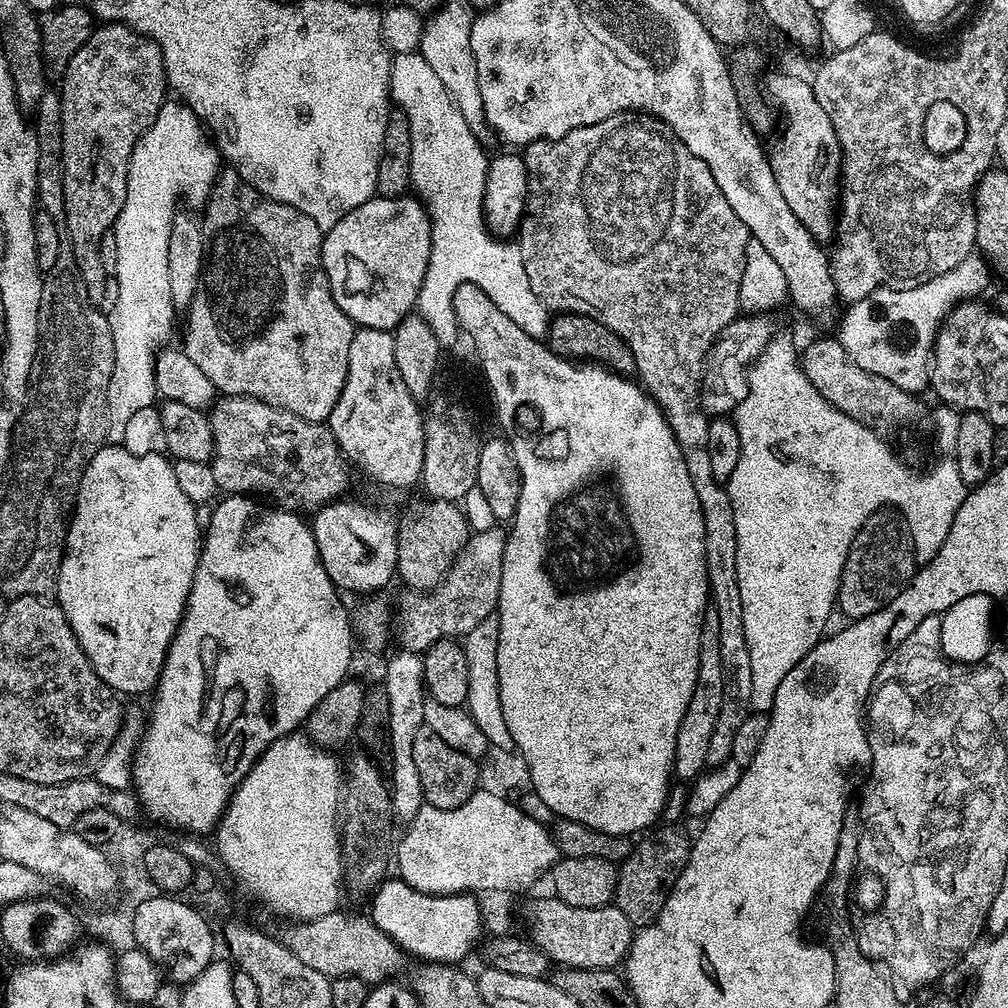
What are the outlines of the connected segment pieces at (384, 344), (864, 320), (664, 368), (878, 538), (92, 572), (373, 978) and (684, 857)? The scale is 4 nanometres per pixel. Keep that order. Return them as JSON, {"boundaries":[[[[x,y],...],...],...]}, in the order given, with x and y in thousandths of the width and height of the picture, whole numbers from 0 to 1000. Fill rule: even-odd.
{"boundaries":[[[[354,324],[347,339],[343,379],[323,418],[338,448],[371,479],[405,484],[419,472],[421,418],[418,402],[403,387],[399,371],[395,371],[389,329]]],[[[965,252],[959,254],[954,260],[950,260],[950,264],[946,264],[944,268],[938,268],[938,272],[931,272],[906,286],[867,288],[862,294],[840,307],[841,311],[838,312],[837,319],[831,329],[834,343],[838,345],[842,355],[855,366],[874,372],[875,375],[879,375],[897,388],[906,391],[915,390],[916,385],[920,386],[923,381],[923,358],[926,356],[926,345],[933,322],[952,299],[971,295],[971,290],[979,288],[980,266],[982,267],[981,259],[975,253]]],[[[615,111],[597,121],[579,123],[573,129],[565,129],[565,133],[553,139],[532,139],[519,148],[518,154],[524,170],[524,195],[520,197],[520,214],[516,217],[514,241],[518,252],[518,264],[522,264],[522,276],[526,276],[526,288],[530,288],[530,292],[534,292],[540,305],[549,311],[568,310],[584,313],[605,323],[609,331],[620,337],[629,351],[631,369],[638,384],[659,410],[673,438],[673,446],[677,446],[677,454],[681,454],[681,466],[685,466],[685,478],[688,478],[688,490],[692,490],[692,498],[696,506],[704,601],[712,609],[712,641],[716,644],[718,678],[716,697],[712,703],[712,717],[708,719],[708,728],[704,732],[704,744],[700,752],[706,760],[721,758],[726,748],[728,724],[736,720],[743,706],[747,705],[744,696],[746,684],[744,645],[740,641],[740,625],[736,617],[736,593],[732,589],[732,526],[728,526],[728,502],[724,498],[721,483],[712,474],[708,474],[708,465],[704,462],[704,413],[694,401],[694,377],[698,374],[698,359],[702,355],[702,348],[706,346],[706,340],[735,309],[734,281],[740,264],[740,244],[744,237],[742,225],[738,223],[736,216],[732,216],[732,212],[728,212],[728,208],[724,208],[724,200],[720,200],[720,192],[712,188],[712,181],[708,181],[708,173],[704,165],[700,165],[696,157],[685,153],[685,149],[681,149],[679,142],[667,132],[665,125],[661,125],[652,115],[644,115],[642,111]]],[[[888,507],[868,508],[851,526],[835,565],[833,584],[829,590],[831,607],[842,616],[854,615],[875,605],[905,575],[911,561],[909,547],[905,545],[905,534],[897,522],[896,515]]],[[[107,438],[89,454],[85,466],[81,470],[79,484],[75,487],[75,499],[73,507],[67,517],[67,535],[63,537],[63,556],[60,560],[60,568],[54,594],[65,609],[85,653],[93,661],[93,665],[108,679],[111,686],[127,690],[139,690],[142,687],[150,688],[155,678],[159,676],[159,666],[163,660],[163,654],[167,643],[171,640],[173,629],[183,612],[183,606],[187,600],[187,590],[192,577],[192,565],[198,553],[200,539],[200,520],[194,517],[195,501],[190,500],[188,494],[181,488],[174,473],[172,457],[163,450],[129,450],[118,439]]],[[[341,903],[323,907],[319,911],[290,915],[280,928],[280,936],[315,966],[332,970],[350,968],[359,970],[366,978],[388,973],[403,951],[403,944],[397,940],[379,922],[361,909],[344,909]]],[[[654,821],[644,824],[638,830],[640,833],[632,836],[627,846],[613,858],[609,897],[629,919],[646,917],[650,913],[665,883],[669,883],[677,863],[683,858],[683,848],[687,845],[685,829],[681,826],[671,821]]]]}

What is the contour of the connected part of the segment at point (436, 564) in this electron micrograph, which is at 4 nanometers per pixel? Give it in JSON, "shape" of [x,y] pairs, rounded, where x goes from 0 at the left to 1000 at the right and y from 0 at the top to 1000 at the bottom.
{"shape":[[[426,495],[425,500],[413,504],[395,520],[395,550],[393,565],[411,585],[428,585],[436,581],[456,547],[466,533],[466,521],[462,513],[454,510],[454,504],[446,496]]]}

